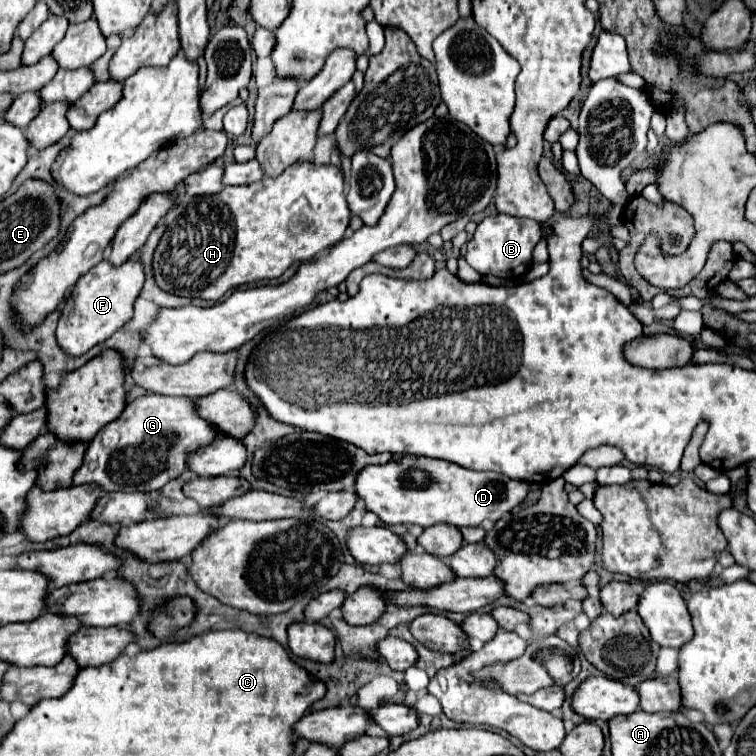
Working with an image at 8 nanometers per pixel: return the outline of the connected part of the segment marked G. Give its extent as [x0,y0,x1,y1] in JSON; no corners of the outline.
[72,395,216,491]

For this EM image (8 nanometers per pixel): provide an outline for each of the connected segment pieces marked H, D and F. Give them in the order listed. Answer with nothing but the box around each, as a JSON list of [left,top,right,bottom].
[[152,161,350,301],[354,455,528,527],[56,259,144,357]]

